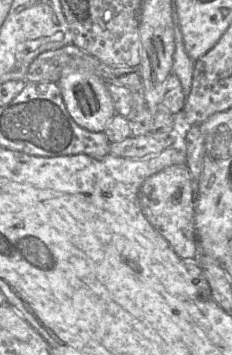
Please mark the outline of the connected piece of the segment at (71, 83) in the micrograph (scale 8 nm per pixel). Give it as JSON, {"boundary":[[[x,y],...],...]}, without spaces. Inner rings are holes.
{"boundary":[[[71,72],[56,82],[73,120],[90,132],[103,132],[116,115],[107,82],[94,73]]]}

